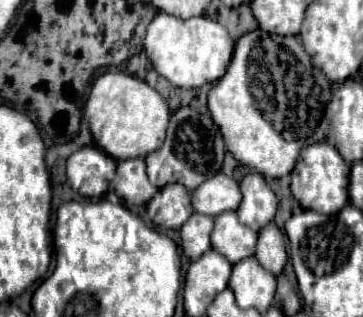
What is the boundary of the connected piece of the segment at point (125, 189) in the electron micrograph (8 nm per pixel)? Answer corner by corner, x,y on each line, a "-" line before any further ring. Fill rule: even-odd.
144,159
120,161
116,177
112,181
112,187
124,199
126,205
144,205
158,191
146,175

